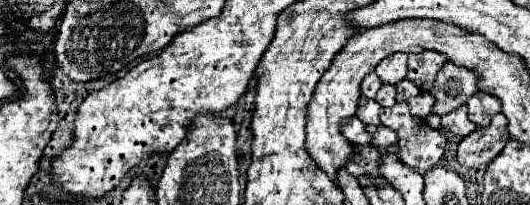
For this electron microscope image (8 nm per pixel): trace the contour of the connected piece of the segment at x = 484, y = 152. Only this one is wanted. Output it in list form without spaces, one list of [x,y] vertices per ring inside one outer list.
[[[503,114],[493,116],[491,124],[485,128],[477,128],[469,136],[459,142],[457,160],[465,168],[479,168],[493,162],[499,152],[507,146],[507,120]]]

